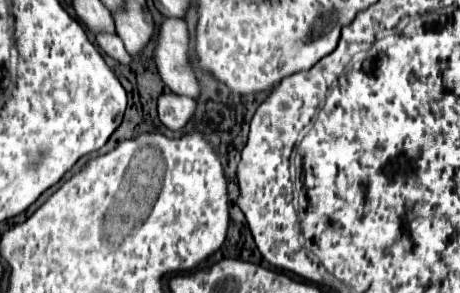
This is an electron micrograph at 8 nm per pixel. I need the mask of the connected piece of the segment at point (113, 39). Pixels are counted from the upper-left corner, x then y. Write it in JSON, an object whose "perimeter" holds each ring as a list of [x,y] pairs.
{"perimeter":[[[102,31],[102,33],[96,35],[96,41],[98,41],[98,45],[102,47],[102,51],[108,53],[110,57],[118,59],[118,61],[124,63],[124,65],[130,63],[130,55],[128,55],[122,39],[120,39],[116,33],[106,33],[106,31]]]}

